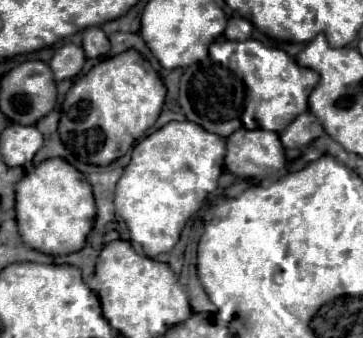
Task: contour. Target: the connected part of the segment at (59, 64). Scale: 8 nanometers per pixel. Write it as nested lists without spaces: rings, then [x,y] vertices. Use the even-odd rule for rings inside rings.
[[[67,43],[63,47],[59,47],[51,59],[51,69],[53,69],[53,75],[57,81],[63,81],[63,79],[69,79],[69,77],[75,77],[81,73],[83,69],[83,63],[85,63],[85,53],[81,47],[73,45],[73,43]]]

